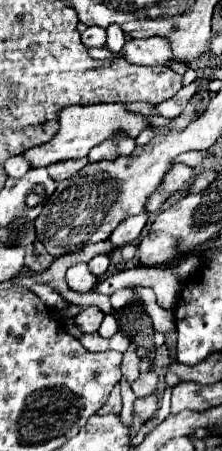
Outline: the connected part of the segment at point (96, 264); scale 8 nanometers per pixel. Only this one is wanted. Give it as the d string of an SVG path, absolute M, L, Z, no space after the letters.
M99 254L99 256L95 256L95 258L89 260L89 268L91 268L91 272L97 278L101 278L107 272L107 268L109 268L109 258L105 254Z

